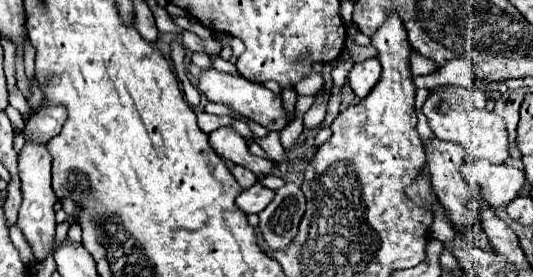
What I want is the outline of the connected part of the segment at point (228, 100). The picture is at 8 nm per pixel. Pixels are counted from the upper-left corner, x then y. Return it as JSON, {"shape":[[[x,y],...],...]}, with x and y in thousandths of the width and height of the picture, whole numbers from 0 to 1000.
{"shape":[[[403,245],[377,253],[377,267],[370,282],[370,325],[377,339],[385,339],[388,361],[415,368],[415,375],[437,390],[441,404],[448,404],[448,412],[478,433],[482,448],[497,455],[505,477],[508,469],[531,469],[531,455],[538,455],[538,412],[527,383],[527,347],[512,339],[505,318],[497,318],[490,303],[460,289],[456,274],[437,274],[437,267],[426,267],[426,260],[411,260]]]}

